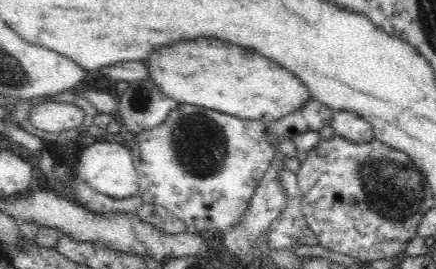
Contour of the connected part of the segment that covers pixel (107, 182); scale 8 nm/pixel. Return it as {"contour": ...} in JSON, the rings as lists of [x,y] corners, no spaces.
{"contour":[[[102,138],[80,149],[76,157],[75,173],[94,190],[115,199],[123,199],[137,195],[140,190],[138,173],[133,163],[132,153],[127,147]]]}

